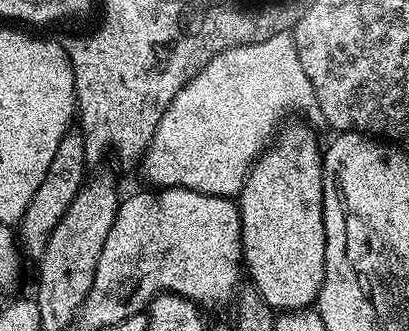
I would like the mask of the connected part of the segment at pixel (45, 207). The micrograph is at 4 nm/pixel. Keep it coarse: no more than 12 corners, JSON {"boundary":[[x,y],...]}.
{"boundary":[[81,131],[61,138],[16,232],[39,259],[85,182]]}

